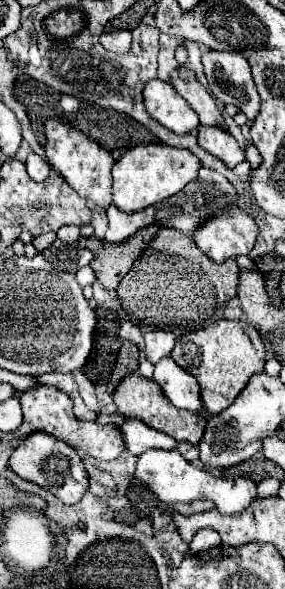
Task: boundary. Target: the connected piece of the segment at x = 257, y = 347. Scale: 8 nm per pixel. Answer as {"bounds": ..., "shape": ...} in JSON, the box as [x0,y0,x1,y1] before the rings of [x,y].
{"bounds":[171,319,267,414],"shape":[[[228,319],[217,320],[207,328],[185,330],[185,334],[187,336],[177,336],[177,348],[173,348],[171,356],[183,370],[197,378],[201,386],[201,402],[207,414],[223,412],[223,408],[231,406],[235,396],[239,396],[239,390],[247,386],[247,380],[253,374],[263,372],[267,352],[261,334],[247,322]]]}

